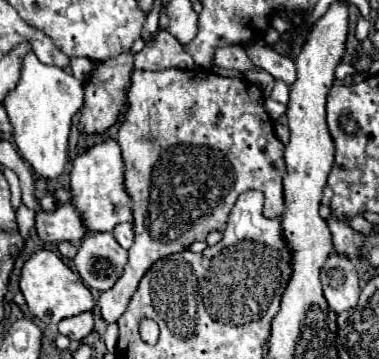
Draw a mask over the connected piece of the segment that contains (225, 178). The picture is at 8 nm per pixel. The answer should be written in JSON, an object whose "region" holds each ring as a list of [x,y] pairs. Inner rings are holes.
{"region":[[[135,69],[133,75],[131,75],[131,87],[129,87],[129,93],[127,93],[127,101],[129,101],[129,107],[127,107],[127,113],[125,113],[125,121],[119,129],[119,145],[121,145],[121,151],[123,151],[123,163],[125,163],[125,191],[129,193],[131,201],[133,201],[133,231],[135,231],[135,243],[131,245],[129,249],[129,263],[125,265],[125,271],[123,275],[117,279],[117,283],[99,295],[99,311],[101,311],[101,317],[105,323],[115,323],[127,309],[133,293],[137,291],[137,285],[141,281],[141,277],[147,273],[147,269],[161,257],[167,257],[171,253],[181,253],[185,251],[193,241],[205,241],[205,237],[215,231],[215,229],[225,229],[225,223],[227,223],[227,217],[229,217],[229,211],[231,207],[235,205],[237,197],[247,191],[247,189],[257,189],[265,195],[265,209],[263,209],[263,215],[267,219],[275,219],[283,213],[283,175],[285,175],[285,161],[283,161],[283,143],[279,141],[279,137],[275,135],[275,129],[273,129],[273,121],[269,119],[265,107],[263,107],[263,91],[259,85],[255,83],[249,83],[245,79],[237,79],[237,77],[221,77],[221,75],[215,75],[215,73],[207,73],[207,71],[201,71],[201,69],[163,69],[163,71],[141,71],[141,69]],[[185,145],[193,145],[193,147],[211,147],[211,149],[185,149]]]}

